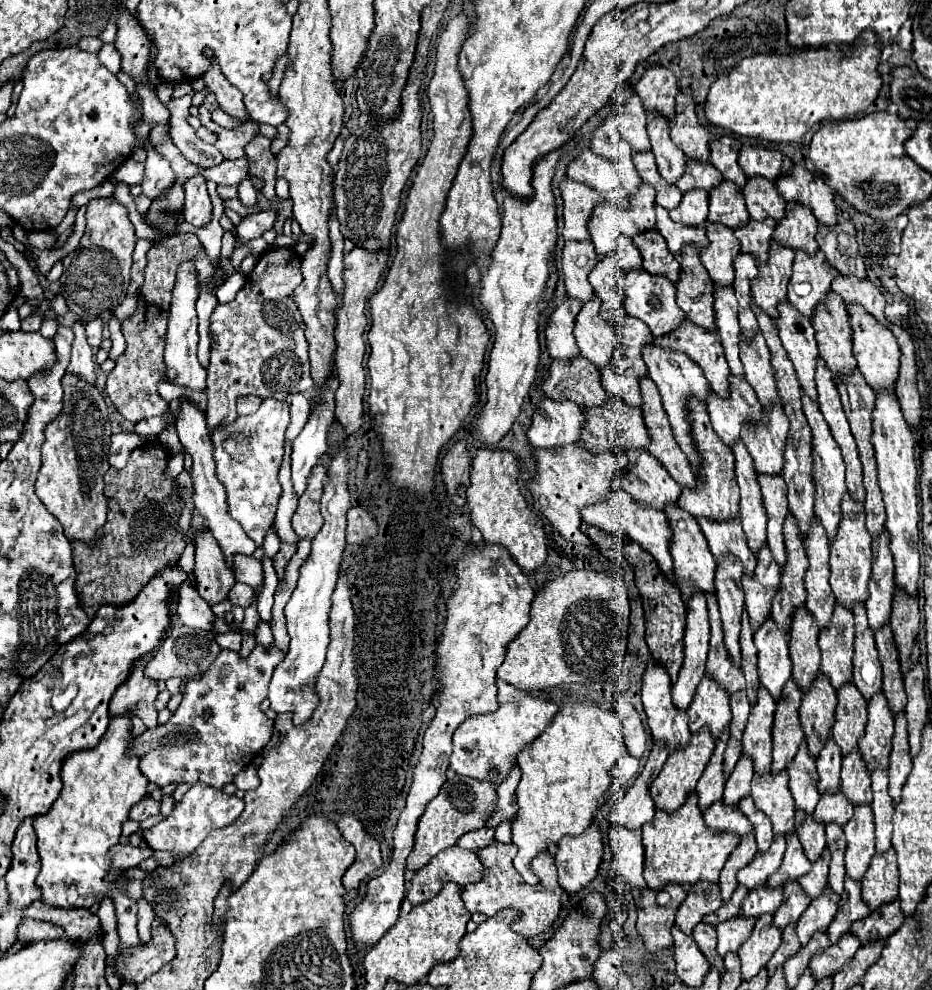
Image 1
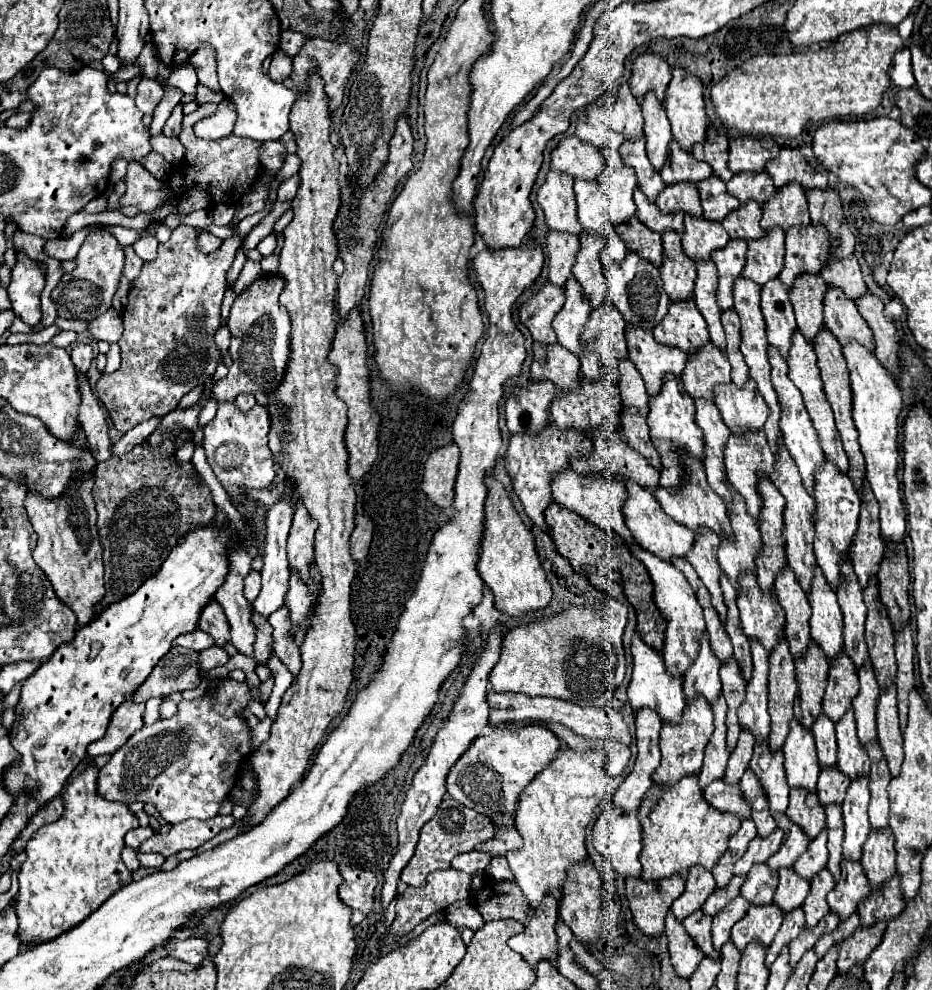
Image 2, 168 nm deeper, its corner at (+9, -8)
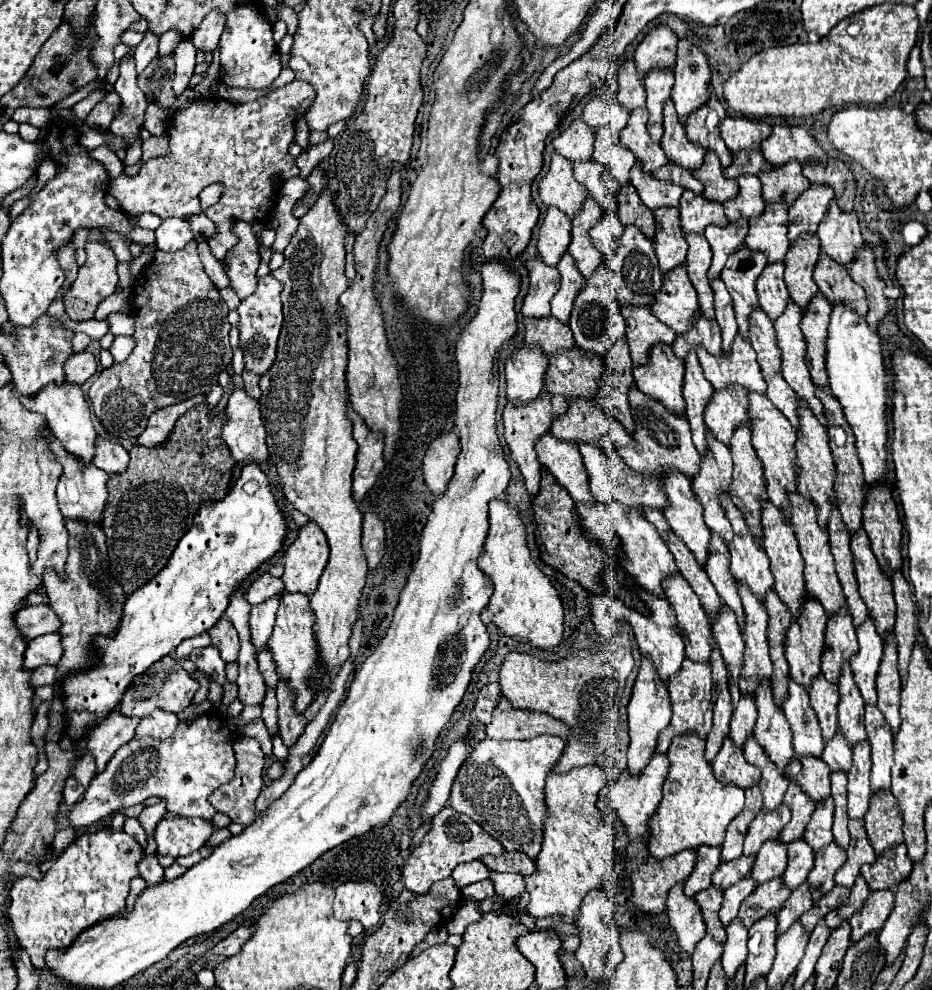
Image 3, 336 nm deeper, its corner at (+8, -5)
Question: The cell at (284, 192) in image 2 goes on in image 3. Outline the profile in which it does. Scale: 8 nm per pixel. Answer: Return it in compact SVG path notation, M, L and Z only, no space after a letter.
M331 140L317 144L313 148L309 148L307 152L301 152L295 158L295 164L299 166L299 178L307 178L311 174L311 170L317 166L317 162L321 162L323 158L327 158L331 152Z

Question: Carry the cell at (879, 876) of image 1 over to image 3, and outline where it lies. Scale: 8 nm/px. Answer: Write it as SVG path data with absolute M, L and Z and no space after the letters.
M881 792L871 796L869 812L863 820L869 844L873 846L877 856L881 856L887 848L895 848L895 844L903 842L903 832L901 832L903 818L897 814L895 798L891 792Z

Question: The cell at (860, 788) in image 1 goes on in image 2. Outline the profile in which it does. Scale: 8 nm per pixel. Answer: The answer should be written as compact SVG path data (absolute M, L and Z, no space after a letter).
M852 707L836 723L836 737L838 737L838 763L836 763L838 769L852 779L858 775L868 775L870 759L856 735L856 721Z

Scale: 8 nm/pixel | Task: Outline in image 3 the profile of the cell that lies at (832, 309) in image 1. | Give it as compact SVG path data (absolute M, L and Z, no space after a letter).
M817 236L799 238L795 244L791 244L785 256L785 284L791 300L795 300L801 312L807 310L807 304L815 296L815 292L819 292L813 280L813 270L817 260L819 260Z

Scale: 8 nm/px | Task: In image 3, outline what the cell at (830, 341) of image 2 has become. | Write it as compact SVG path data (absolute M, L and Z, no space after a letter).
M817 294L801 320L801 330L807 340L807 364L815 386L831 392L827 388L827 368L823 364L825 340L827 340L827 320L831 316L831 304L823 294Z

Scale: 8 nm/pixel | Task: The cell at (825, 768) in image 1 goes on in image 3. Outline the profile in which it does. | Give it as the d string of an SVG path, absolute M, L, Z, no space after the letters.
M823 674L813 682L813 688L809 690L809 698L811 698L811 706L819 718L821 730L823 730L823 740L831 740L831 736L835 736L837 732L837 688L835 684L827 682L823 678Z

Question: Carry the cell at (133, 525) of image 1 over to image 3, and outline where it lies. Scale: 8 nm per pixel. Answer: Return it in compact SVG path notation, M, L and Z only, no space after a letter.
M199 404L183 414L161 446L133 446L127 472L109 474L103 532L109 548L109 568L125 594L147 584L171 558L177 542L193 524L193 516L207 500L223 500L235 460L221 440L223 414L209 418L211 406Z

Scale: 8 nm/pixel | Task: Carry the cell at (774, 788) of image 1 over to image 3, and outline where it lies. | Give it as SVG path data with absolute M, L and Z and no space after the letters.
M761 684L759 692L755 694L755 704L759 710L759 718L753 730L753 738L769 756L769 760L777 766L781 774L785 774L787 766L791 764L791 728L779 710L773 704L773 694L769 684Z

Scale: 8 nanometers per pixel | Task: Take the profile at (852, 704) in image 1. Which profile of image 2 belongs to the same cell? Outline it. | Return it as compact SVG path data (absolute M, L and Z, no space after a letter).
M840 651L838 657L832 659L826 683L828 687L824 693L822 709L836 723L846 713L846 707L850 707L852 697L858 693L856 665L846 655L846 651Z

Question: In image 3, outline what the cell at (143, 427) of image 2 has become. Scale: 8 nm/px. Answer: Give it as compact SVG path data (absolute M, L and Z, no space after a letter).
M195 396L187 402L179 402L179 404L173 404L173 406L167 406L159 412L155 412L147 424L147 428L137 436L137 442L143 444L143 446L149 446L149 448L155 448L159 444L163 444L173 428L173 424L177 422L179 416L183 416L189 408L197 406L205 402L205 396Z

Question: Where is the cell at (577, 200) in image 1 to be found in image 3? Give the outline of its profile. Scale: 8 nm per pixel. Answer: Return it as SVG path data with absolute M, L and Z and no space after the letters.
M553 154L549 172L539 184L539 196L545 206L555 206L569 218L575 218L587 200L587 190L573 178L571 168L573 164L569 160Z

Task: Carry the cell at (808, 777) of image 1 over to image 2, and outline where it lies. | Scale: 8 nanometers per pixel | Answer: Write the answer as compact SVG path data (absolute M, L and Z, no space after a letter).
M796 717L790 721L790 733L782 751L786 759L784 767L790 787L814 789L820 771L814 735L810 729L802 727L802 723Z

